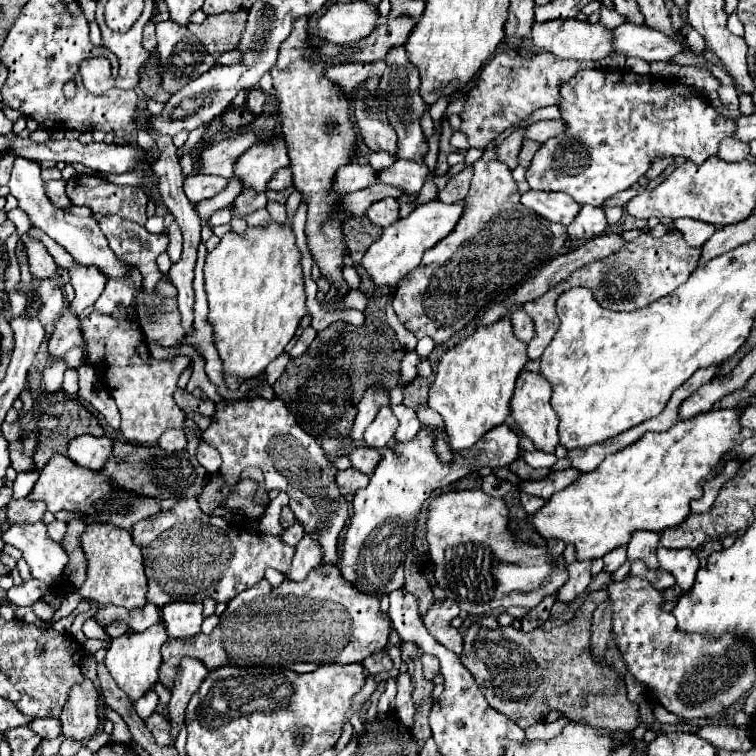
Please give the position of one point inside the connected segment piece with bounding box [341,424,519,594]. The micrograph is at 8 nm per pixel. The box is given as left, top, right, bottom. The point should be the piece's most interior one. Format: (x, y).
(381, 531)

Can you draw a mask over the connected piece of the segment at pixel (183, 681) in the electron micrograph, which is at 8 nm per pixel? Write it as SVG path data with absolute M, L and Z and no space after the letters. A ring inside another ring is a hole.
M183 658L179 672L175 676L175 686L171 692L171 702L169 702L169 736L175 742L175 738L179 736L179 730L183 728L183 712L185 706L189 702L189 698L197 692L197 688L201 686L201 682L205 680L205 676L209 674L209 670L203 666L203 662L195 660L195 658Z

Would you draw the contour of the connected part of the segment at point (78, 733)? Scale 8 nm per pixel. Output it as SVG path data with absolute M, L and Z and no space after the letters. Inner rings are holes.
M87 680L77 684L69 694L61 712L61 736L75 742L87 742L95 734L97 726L97 692L93 682Z

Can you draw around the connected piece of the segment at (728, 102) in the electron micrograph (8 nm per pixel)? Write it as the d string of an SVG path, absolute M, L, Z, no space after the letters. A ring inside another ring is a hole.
M719 86L717 92L719 92L723 106L727 106L729 110L739 110L739 96L733 86Z

